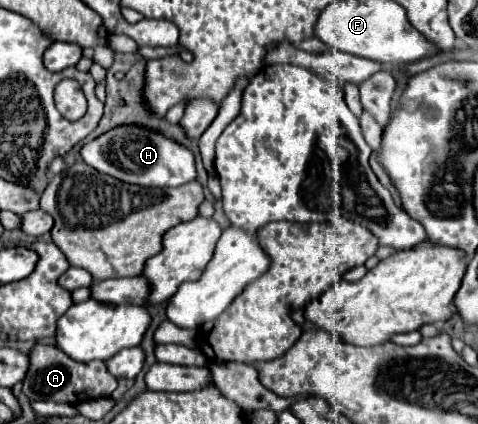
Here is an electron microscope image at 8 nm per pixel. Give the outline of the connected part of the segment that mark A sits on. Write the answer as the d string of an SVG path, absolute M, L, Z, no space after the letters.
M36 345L30 353L30 369L26 373L22 391L32 401L60 401L60 403L78 405L90 399L110 397L116 387L118 387L116 377L108 373L106 361L80 363L70 359L62 349L54 345Z

